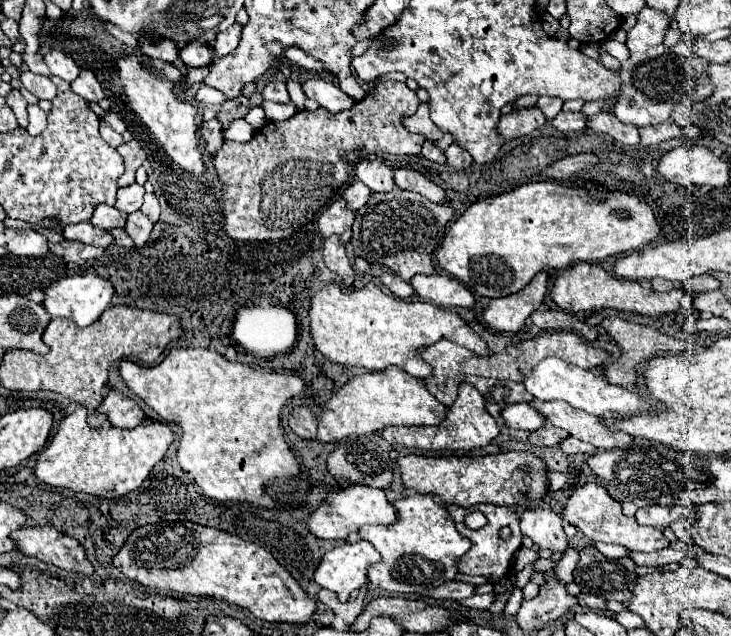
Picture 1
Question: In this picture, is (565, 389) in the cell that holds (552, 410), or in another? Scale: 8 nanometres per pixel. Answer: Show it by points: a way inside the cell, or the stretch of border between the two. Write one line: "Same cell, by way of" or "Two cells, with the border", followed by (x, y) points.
Two cells, with the border (533, 398), (541, 401), (563, 400), (572, 408), (577, 408), (588, 414), (603, 418)

